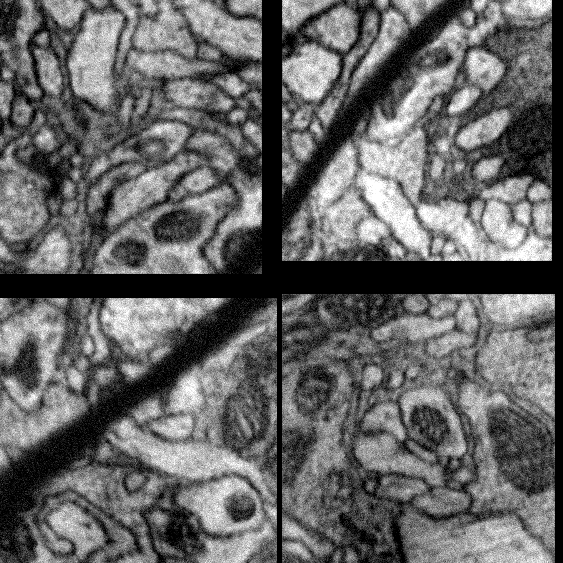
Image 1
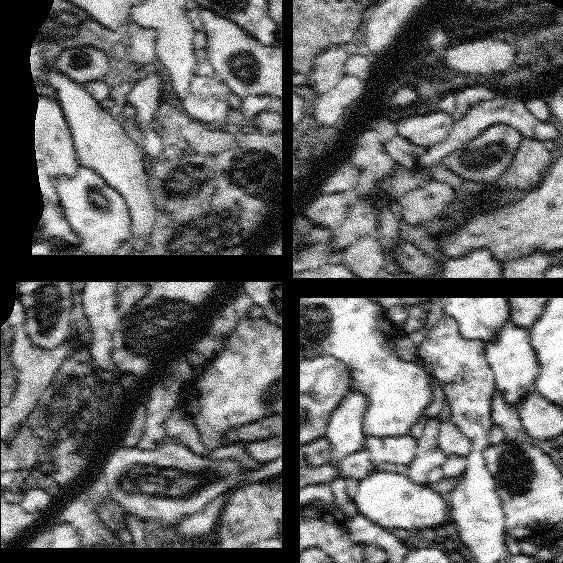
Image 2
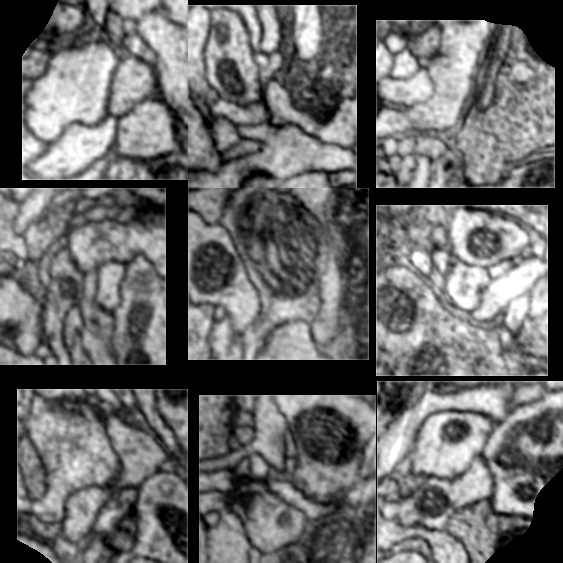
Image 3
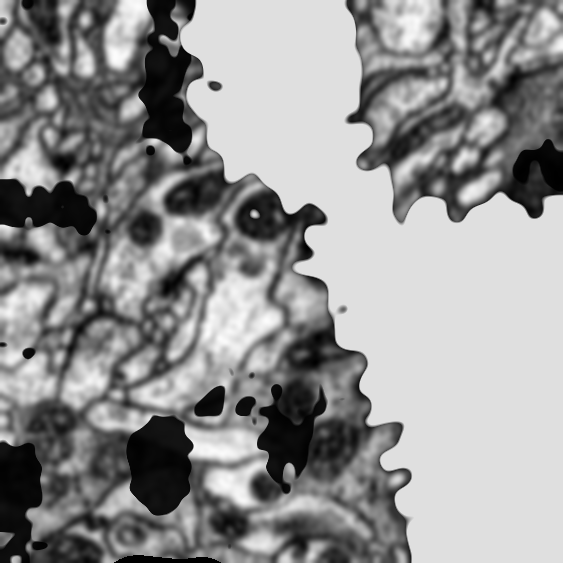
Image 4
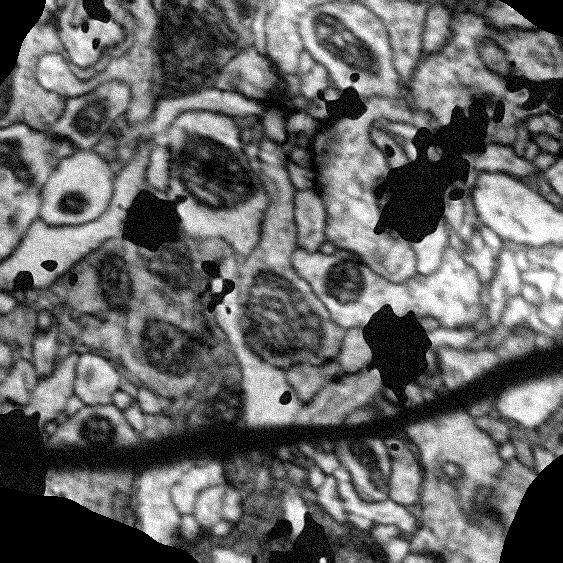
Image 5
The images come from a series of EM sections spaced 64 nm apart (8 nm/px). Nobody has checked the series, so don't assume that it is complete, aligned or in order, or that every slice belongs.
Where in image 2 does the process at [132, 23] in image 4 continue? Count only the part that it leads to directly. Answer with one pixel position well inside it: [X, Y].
[394, 500]

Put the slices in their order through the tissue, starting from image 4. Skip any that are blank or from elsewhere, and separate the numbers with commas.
4, 1, 3, 5, 2

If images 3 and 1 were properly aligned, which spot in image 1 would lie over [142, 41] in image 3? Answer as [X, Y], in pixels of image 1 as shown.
[384, 14]

